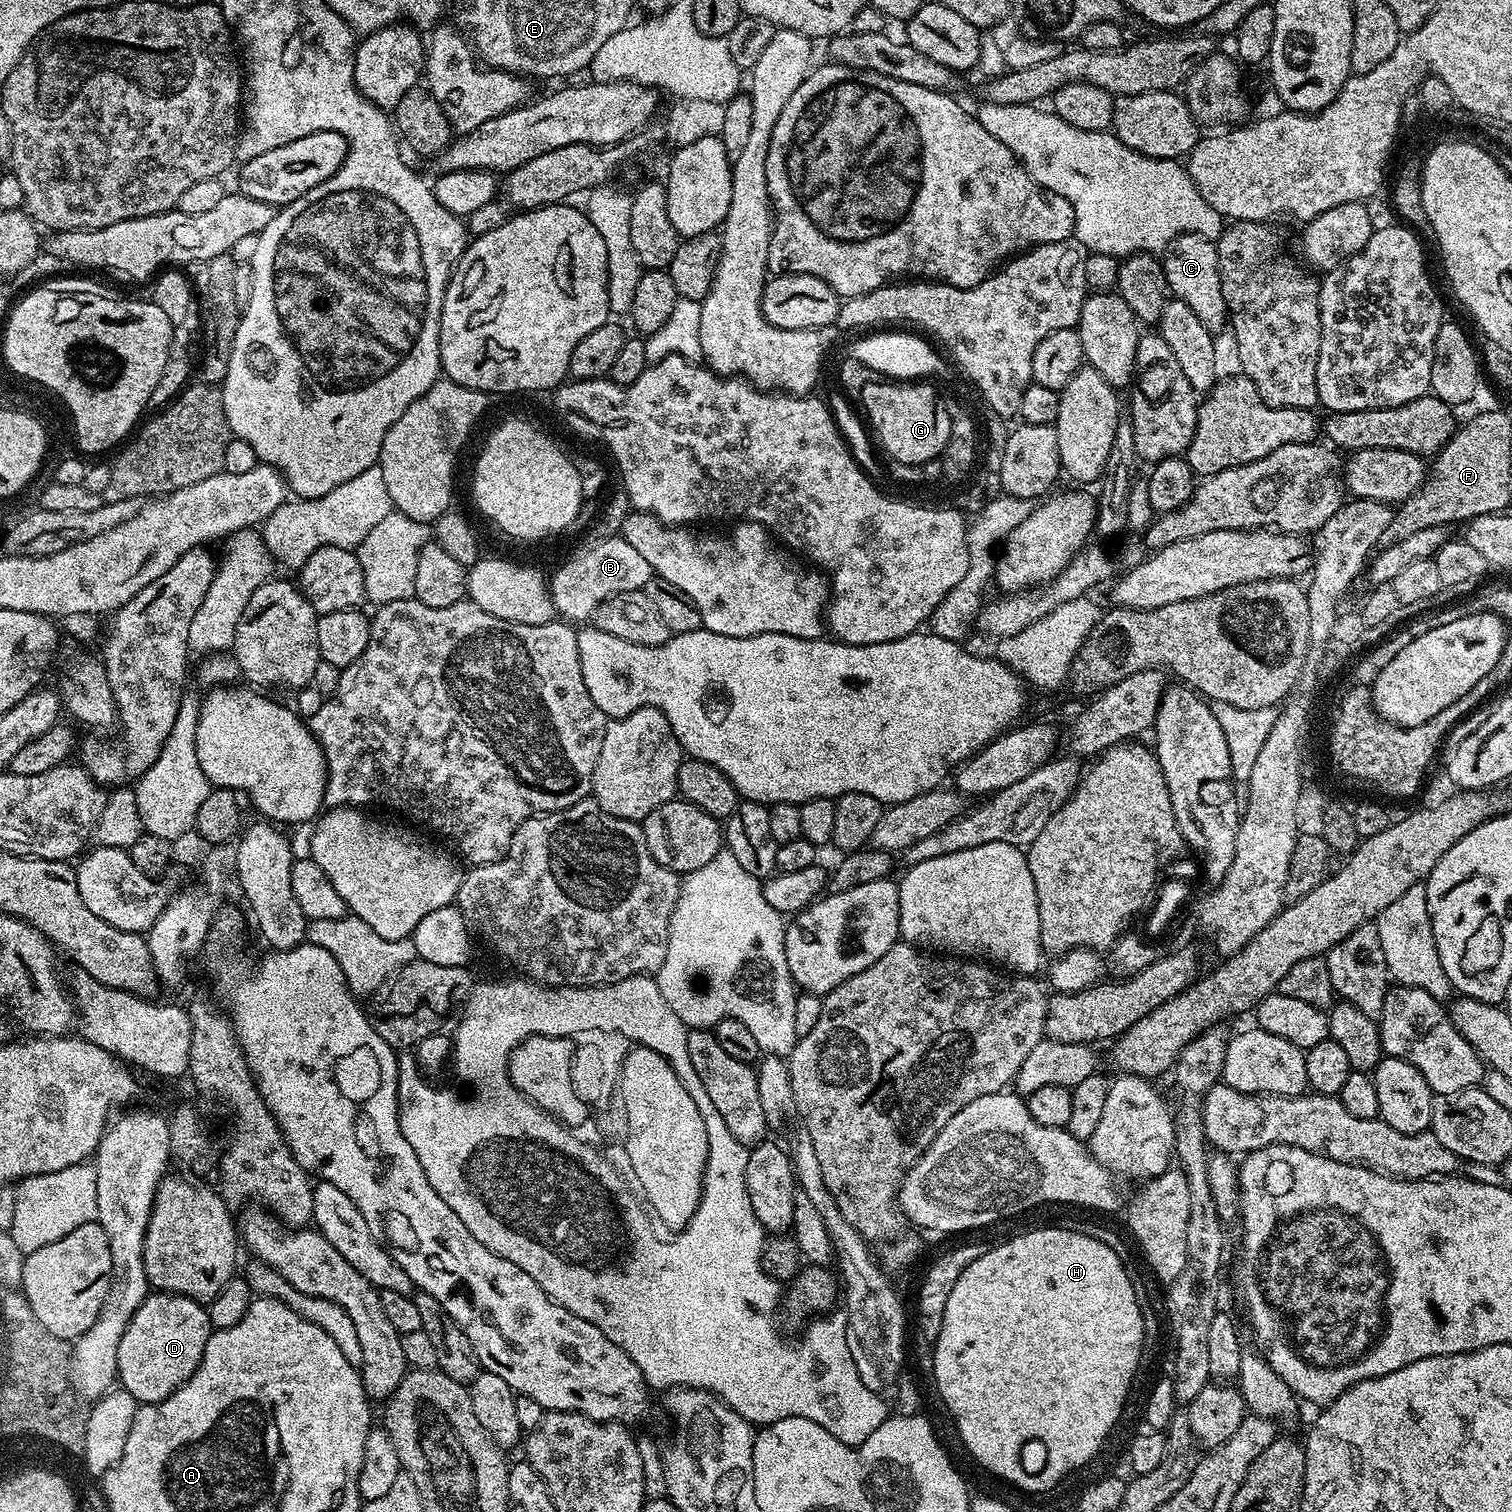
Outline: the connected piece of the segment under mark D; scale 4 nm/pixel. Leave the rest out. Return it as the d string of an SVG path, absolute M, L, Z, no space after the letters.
M153 1291L134 1310L130 1324L126 1326L126 1334L122 1334L122 1342L118 1342L118 1377L122 1387L136 1399L137 1405L157 1404L174 1390L178 1390L198 1370L198 1362L202 1362L202 1350L206 1350L206 1342L213 1334L213 1326L208 1317L207 1307L201 1301L191 1300L185 1296L176 1296L172 1292Z

